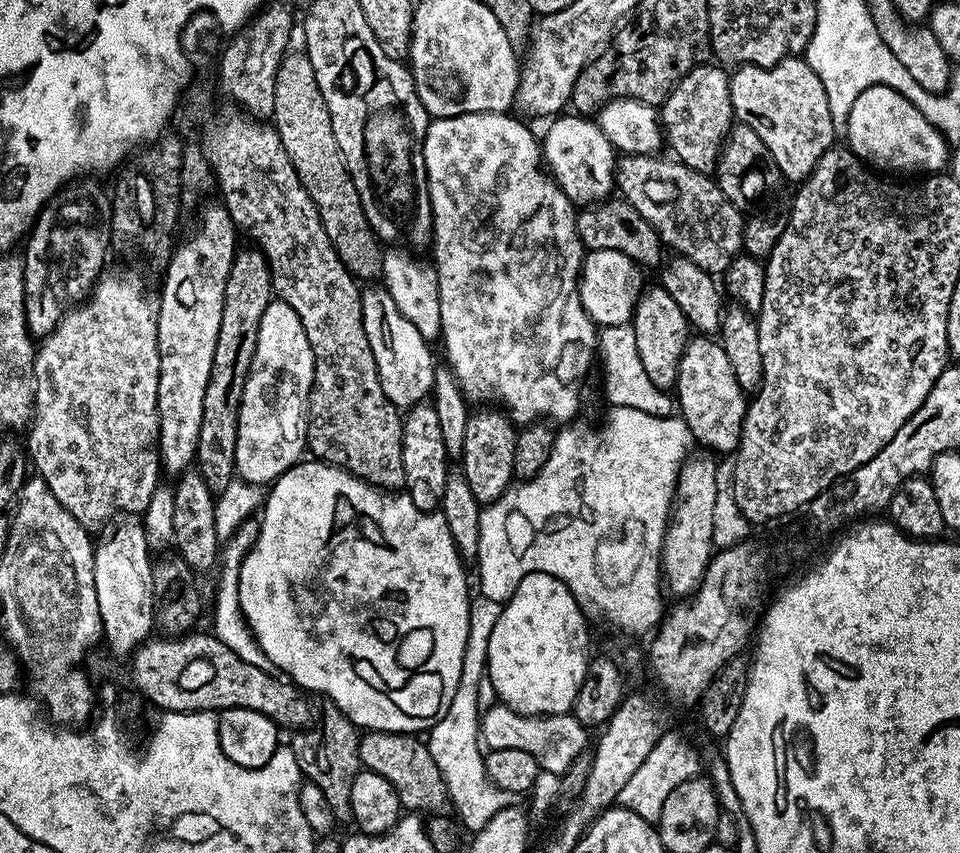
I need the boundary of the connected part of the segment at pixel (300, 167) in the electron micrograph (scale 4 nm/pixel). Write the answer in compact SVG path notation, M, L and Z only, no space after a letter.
M289 51L278 66L271 119L282 146L286 146L286 154L290 154L290 162L306 194L310 194L318 210L318 218L322 218L326 238L334 246L338 258L353 276L361 281L368 280L364 282L372 282L384 271L382 244L366 218L366 210L362 210L362 198L358 198L358 190L338 150L338 138L334 138L330 110L326 110L322 90L318 90L314 66L310 66L307 51L299 51Z

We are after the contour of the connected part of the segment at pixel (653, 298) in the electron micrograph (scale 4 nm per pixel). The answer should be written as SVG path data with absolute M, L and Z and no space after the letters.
M645 287L636 301L630 326L634 330L634 343L638 345L638 358L642 358L642 366L645 367L650 382L654 382L656 388L675 389L680 359L690 339L690 325L678 302L670 298L665 288Z

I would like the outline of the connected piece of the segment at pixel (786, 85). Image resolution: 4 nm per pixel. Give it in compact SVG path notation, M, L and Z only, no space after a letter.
M799 55L779 60L773 68L739 65L730 76L730 96L735 119L750 126L750 130L766 142L766 150L770 150L785 181L807 180L828 149L833 147L835 140L832 139L837 139L826 90L807 59Z

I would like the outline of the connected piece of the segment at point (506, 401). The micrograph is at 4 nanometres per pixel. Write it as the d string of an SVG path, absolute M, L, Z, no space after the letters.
M461 112L459 116L441 115L440 120L433 119L429 123L426 130L426 138L424 139L424 161L426 162L426 174L428 175L428 193L430 194L430 202L432 203L432 242L430 252L436 255L434 267L436 269L436 277L438 278L438 294L440 295L440 305L442 306L442 326L440 327L440 335L442 337L442 345L448 351L448 359L446 364L452 369L453 376L457 380L457 384L469 401L484 400L480 402L495 402L503 411L507 412L513 425L523 426L525 424L537 423L541 418L551 418L553 421L564 420L560 422L572 422L576 416L576 411L580 408L580 391L584 388L584 379L588 376L588 371L592 368L592 356L598 352L598 325L589 318L586 310L580 301L580 289L578 281L580 279L580 268L584 265L584 257L586 249L580 243L578 234L576 233L576 217L574 205L568 200L566 194L559 188L555 180L546 171L545 165L542 163L542 144L530 129L524 124L519 124L508 112Z

